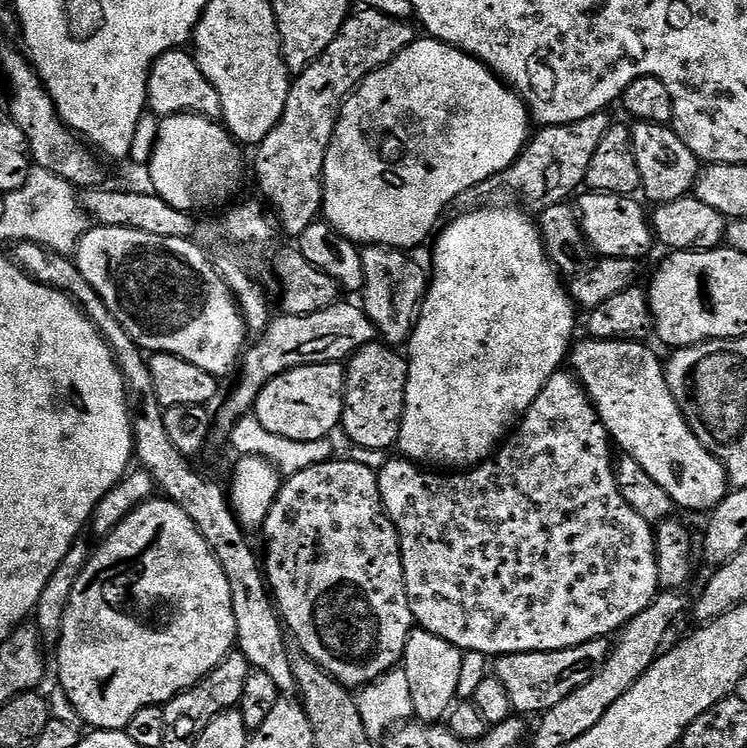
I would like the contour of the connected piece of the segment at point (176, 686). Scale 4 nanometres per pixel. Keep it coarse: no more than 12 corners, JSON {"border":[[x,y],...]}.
{"border":[[167,498],[88,557],[59,687],[119,732],[236,648],[230,582]]}

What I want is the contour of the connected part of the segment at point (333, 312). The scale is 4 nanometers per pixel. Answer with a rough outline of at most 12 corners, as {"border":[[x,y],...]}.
{"border":[[359,303],[277,315],[245,351],[215,431],[304,364],[339,364],[377,336]]}

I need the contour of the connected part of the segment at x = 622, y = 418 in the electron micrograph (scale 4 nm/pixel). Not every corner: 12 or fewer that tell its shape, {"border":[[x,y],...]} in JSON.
{"border":[[584,338],[571,371],[613,445],[711,513],[730,491],[662,360]]}

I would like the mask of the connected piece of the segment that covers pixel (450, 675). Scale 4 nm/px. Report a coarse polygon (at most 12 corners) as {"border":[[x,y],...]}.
{"border":[[415,627],[402,671],[413,715],[439,723],[457,699],[463,653]]}

